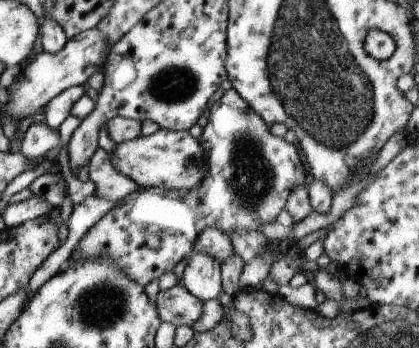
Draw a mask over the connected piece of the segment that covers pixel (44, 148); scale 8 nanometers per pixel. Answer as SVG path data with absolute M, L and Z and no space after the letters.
M31 124L20 140L20 155L31 160L42 158L45 152L59 149L59 135L47 125Z

